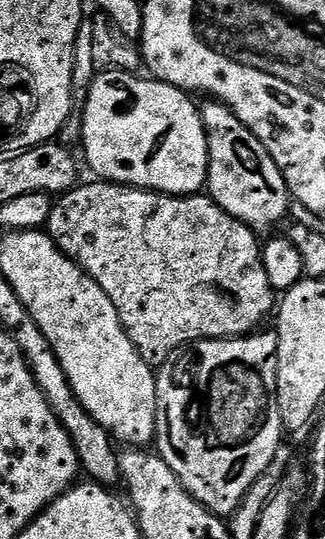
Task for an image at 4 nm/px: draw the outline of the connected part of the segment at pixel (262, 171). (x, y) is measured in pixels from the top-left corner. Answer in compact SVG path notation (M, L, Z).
M215 100L205 101L205 106L199 107L200 118L204 121L204 131L208 137L208 181L206 183L207 193L219 206L230 216L234 216L242 224L246 224L252 230L263 232L272 230L280 221L287 219L290 195L288 185L270 152L262 148L258 136L230 112L221 102Z

